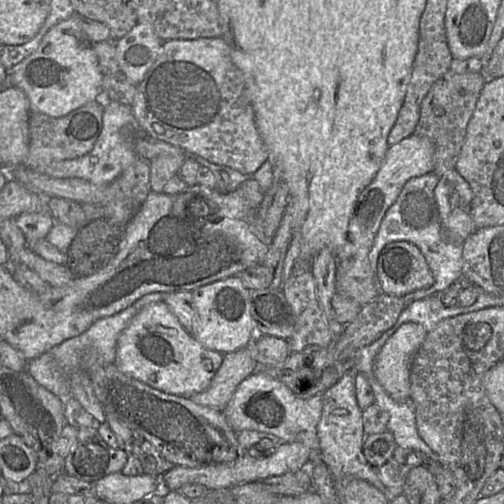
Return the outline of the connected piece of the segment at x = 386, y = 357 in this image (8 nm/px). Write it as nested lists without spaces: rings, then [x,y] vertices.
[[[404,323],[376,356],[374,374],[387,394],[397,402],[410,399],[411,363],[427,334],[419,323]]]

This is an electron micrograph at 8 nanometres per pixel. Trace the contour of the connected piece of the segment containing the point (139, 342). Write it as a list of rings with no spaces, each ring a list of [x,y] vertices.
[[[164,301],[149,304],[134,316],[120,334],[114,363],[124,374],[168,394],[192,396],[205,390],[224,360],[221,352],[205,348],[186,330]]]

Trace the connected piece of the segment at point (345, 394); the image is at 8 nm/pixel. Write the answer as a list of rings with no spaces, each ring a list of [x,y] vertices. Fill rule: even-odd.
[[[344,373],[336,383],[321,394],[323,409],[316,431],[319,442],[319,458],[336,478],[358,478],[384,493],[385,486],[362,453],[366,434],[363,430],[362,410],[358,406],[355,394],[354,373]]]

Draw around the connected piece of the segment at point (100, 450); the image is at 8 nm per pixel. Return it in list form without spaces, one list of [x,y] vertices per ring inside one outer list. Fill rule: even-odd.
[[[98,435],[85,442],[77,442],[65,458],[64,472],[86,482],[96,482],[126,465],[128,453],[112,448]]]

